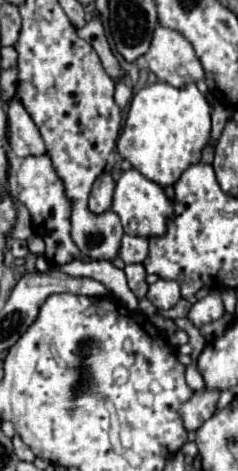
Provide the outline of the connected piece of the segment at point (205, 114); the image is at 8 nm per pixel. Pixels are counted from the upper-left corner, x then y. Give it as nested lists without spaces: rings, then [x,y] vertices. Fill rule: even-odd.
[[[154,83],[142,87],[132,103],[118,139],[118,153],[144,177],[156,181],[160,187],[174,185],[182,171],[200,159],[200,153],[210,137],[210,105],[194,83],[182,89],[168,83]]]

